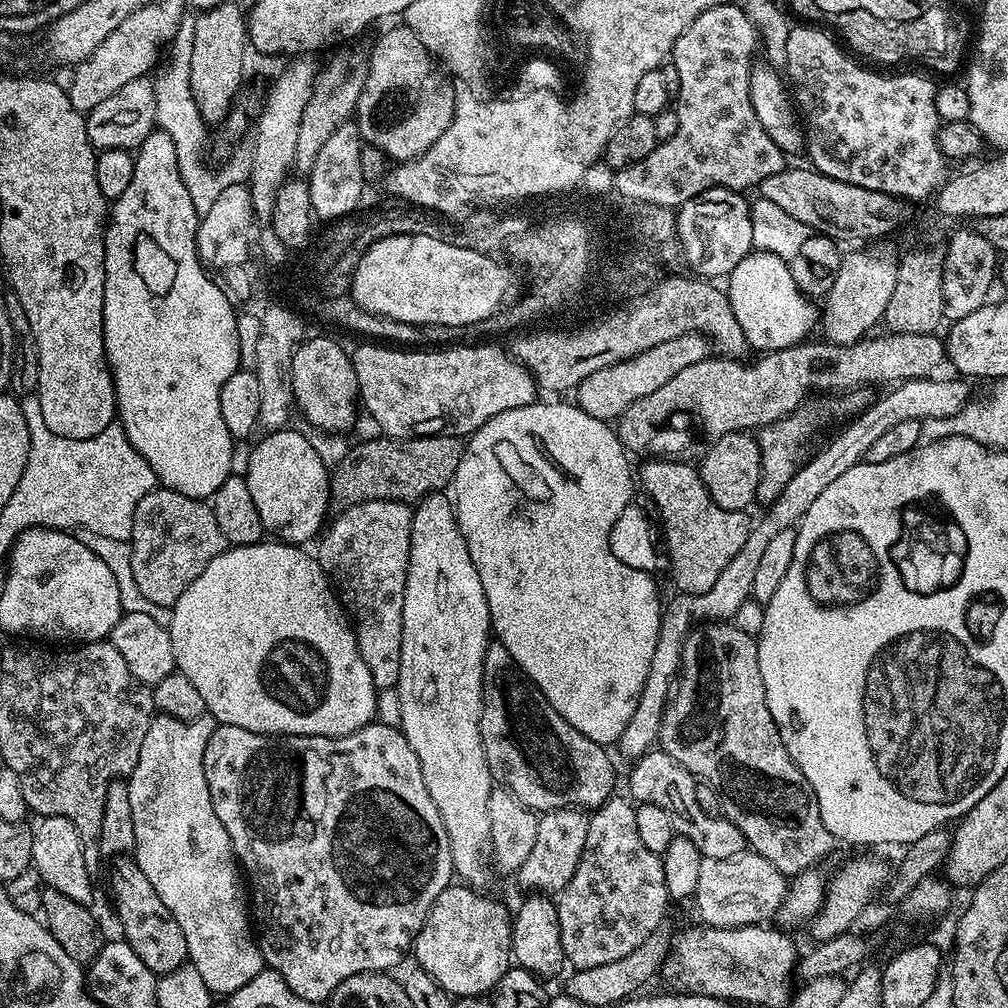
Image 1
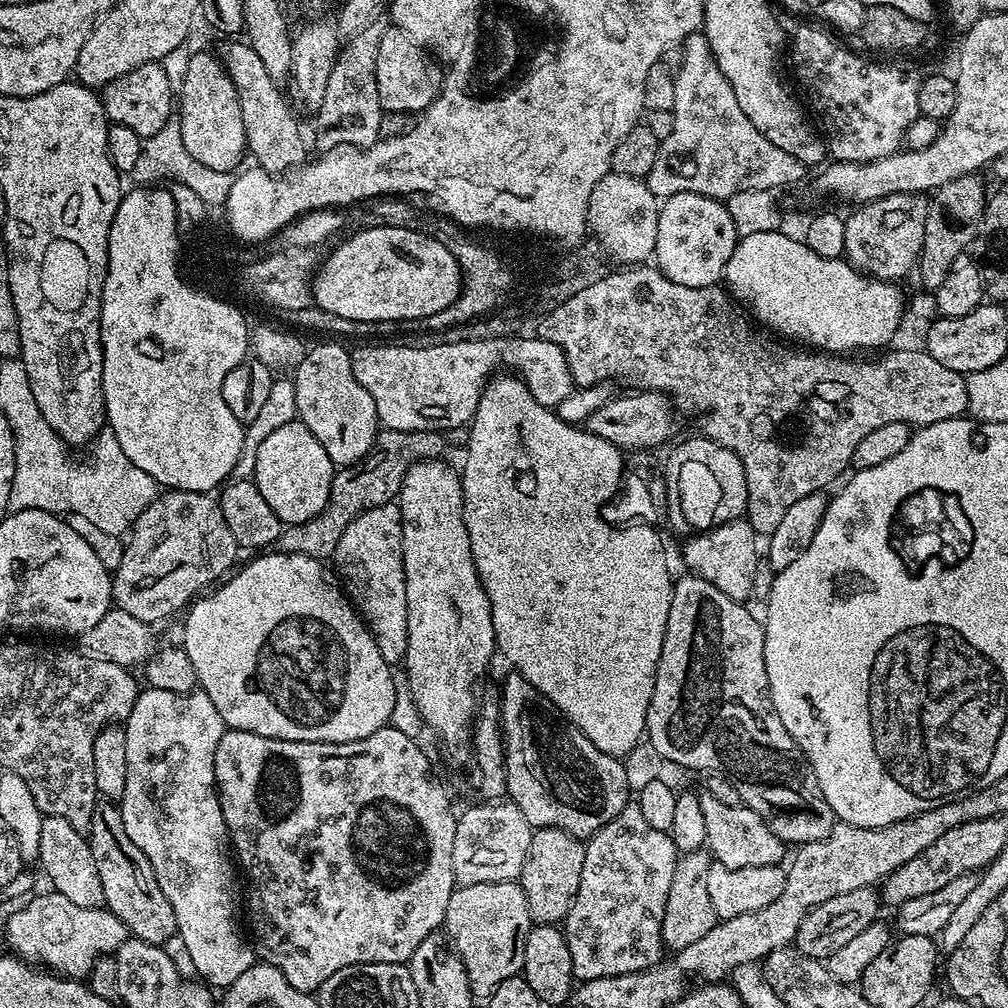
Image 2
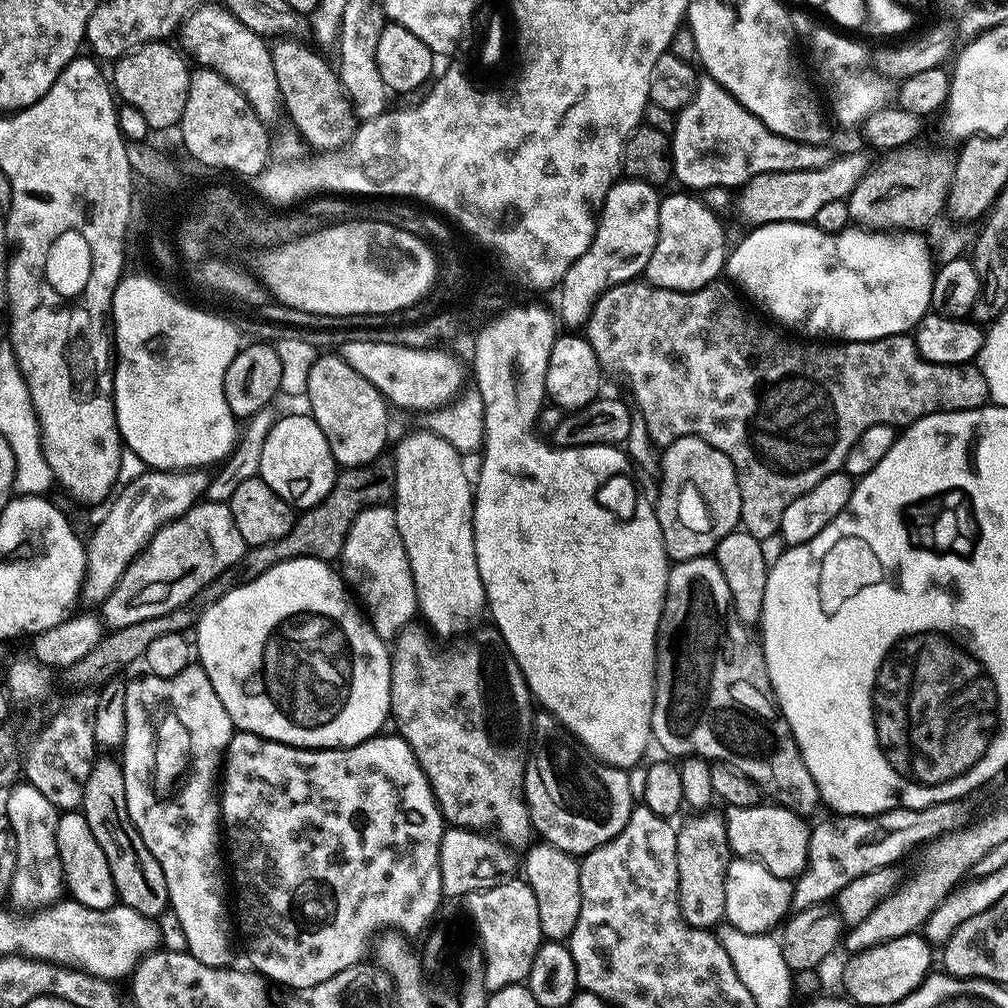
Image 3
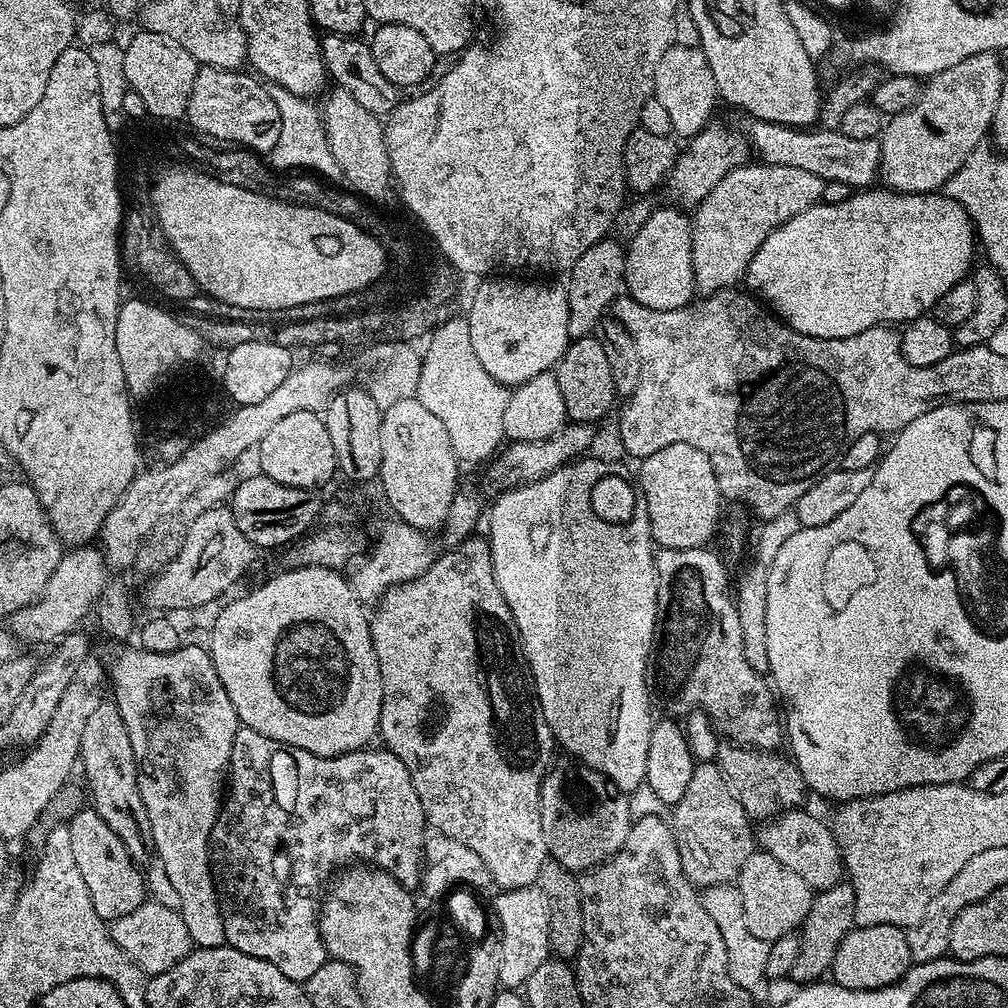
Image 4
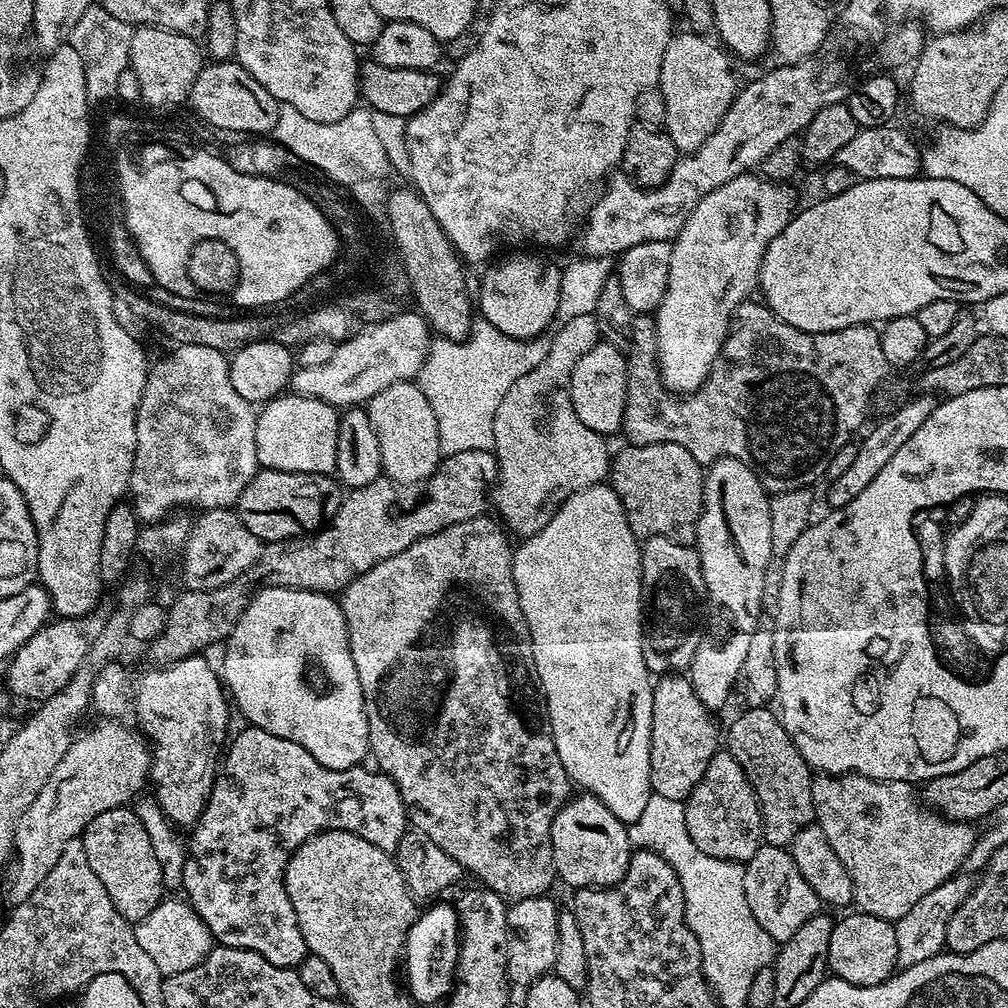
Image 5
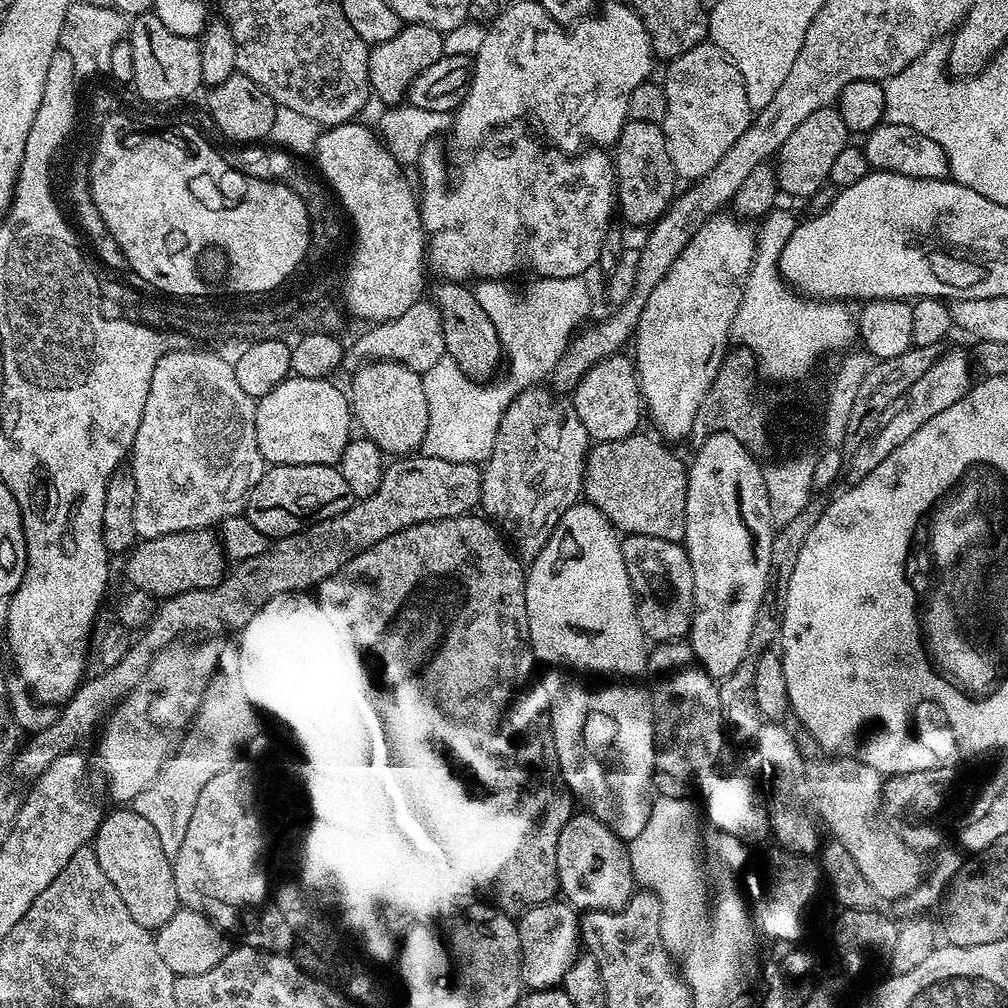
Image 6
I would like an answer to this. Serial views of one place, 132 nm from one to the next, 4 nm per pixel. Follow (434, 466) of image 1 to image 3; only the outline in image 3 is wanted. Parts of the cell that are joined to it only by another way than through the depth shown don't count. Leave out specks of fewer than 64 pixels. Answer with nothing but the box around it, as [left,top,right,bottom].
[186,458,396,629]

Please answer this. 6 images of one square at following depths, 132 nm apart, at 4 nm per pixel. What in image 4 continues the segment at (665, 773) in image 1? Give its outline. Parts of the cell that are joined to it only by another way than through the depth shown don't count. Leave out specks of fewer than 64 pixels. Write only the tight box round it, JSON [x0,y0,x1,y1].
[758,810,846,892]

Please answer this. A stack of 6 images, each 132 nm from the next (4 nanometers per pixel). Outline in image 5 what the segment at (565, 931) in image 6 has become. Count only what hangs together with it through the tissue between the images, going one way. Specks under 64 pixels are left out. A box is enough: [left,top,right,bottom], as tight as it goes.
[508,895,561,986]

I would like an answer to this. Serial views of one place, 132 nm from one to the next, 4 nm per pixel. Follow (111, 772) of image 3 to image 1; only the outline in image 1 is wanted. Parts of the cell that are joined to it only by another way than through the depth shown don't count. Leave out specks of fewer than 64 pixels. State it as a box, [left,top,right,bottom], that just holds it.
[112,855,188,974]

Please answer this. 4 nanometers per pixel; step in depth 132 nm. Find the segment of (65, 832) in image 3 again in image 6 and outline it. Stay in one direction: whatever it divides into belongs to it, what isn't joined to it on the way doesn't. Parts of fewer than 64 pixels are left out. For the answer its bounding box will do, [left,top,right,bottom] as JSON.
[94,806,181,930]

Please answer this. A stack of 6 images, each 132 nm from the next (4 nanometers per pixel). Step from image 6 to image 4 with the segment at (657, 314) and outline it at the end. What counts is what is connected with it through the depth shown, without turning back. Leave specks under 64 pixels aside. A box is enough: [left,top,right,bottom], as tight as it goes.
[692,162,824,294]

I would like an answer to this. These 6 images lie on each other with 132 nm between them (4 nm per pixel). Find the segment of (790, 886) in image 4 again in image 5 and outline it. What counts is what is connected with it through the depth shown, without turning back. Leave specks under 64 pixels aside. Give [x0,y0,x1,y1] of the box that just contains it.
[744,844,822,942]

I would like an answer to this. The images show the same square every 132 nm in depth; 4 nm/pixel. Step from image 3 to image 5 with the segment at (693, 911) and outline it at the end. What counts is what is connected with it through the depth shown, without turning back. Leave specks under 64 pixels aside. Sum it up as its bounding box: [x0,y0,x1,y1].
[684,750,764,862]

